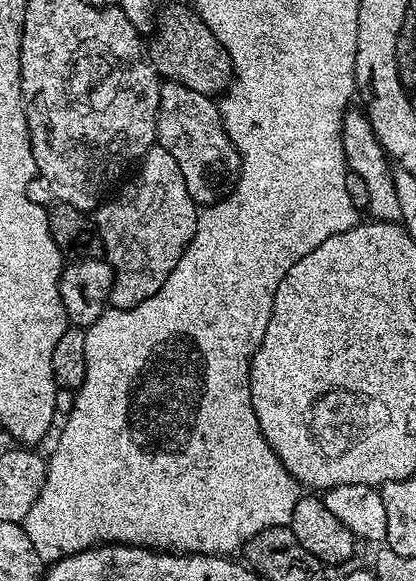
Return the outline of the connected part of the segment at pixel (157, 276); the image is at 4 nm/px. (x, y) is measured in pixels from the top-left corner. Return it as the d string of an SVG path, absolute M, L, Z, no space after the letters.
M150 149L140 162L140 169L141 174L134 181L126 180L120 186L118 197L110 196L95 213L103 257L113 268L109 304L114 309L130 309L143 303L143 299L151 299L167 283L167 275L175 271L197 230L199 206L191 199L183 171L179 171L171 151Z

